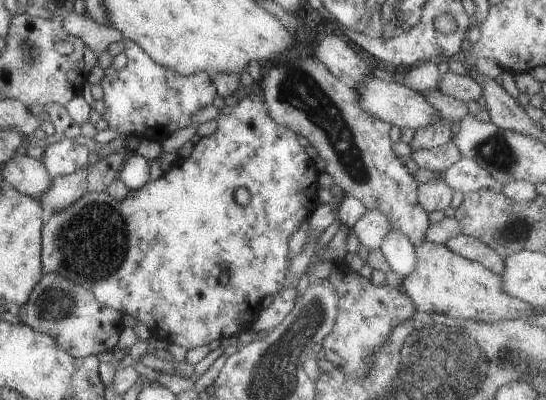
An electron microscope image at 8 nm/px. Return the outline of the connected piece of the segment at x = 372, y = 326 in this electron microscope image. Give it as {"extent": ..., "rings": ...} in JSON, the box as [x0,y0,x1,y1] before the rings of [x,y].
{"extent":[311,263,416,379],"rings":[[[336,263],[335,270],[328,277],[323,280],[311,278],[312,281],[316,284],[320,283],[320,281],[328,283],[339,297],[332,329],[320,341],[321,348],[324,351],[323,357],[326,361],[339,367],[344,374],[349,373],[350,376],[356,376],[359,379],[360,376],[363,376],[369,370],[371,355],[384,343],[390,330],[416,312],[412,305],[412,300],[400,287],[393,288],[387,286],[386,283],[383,286],[372,285],[368,278],[363,278],[356,272],[349,271],[345,264],[338,265]]]}

